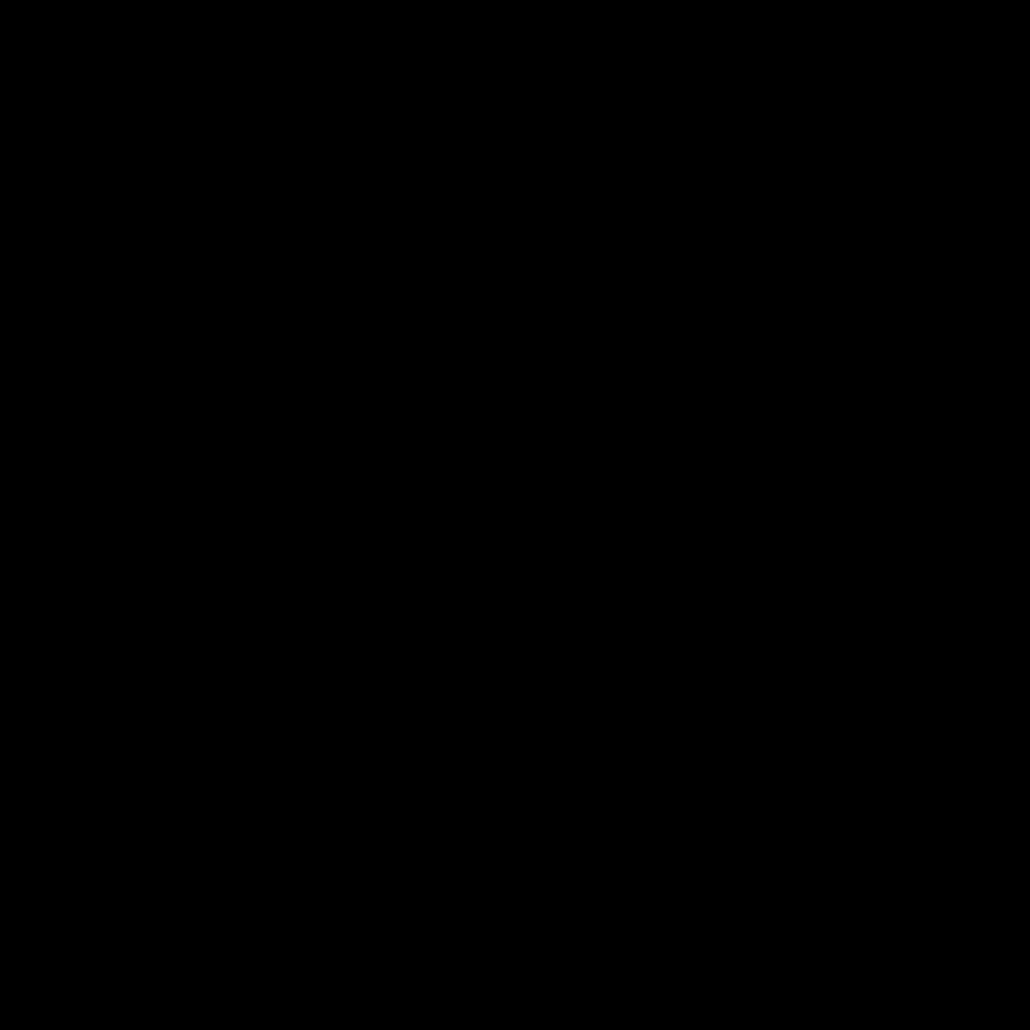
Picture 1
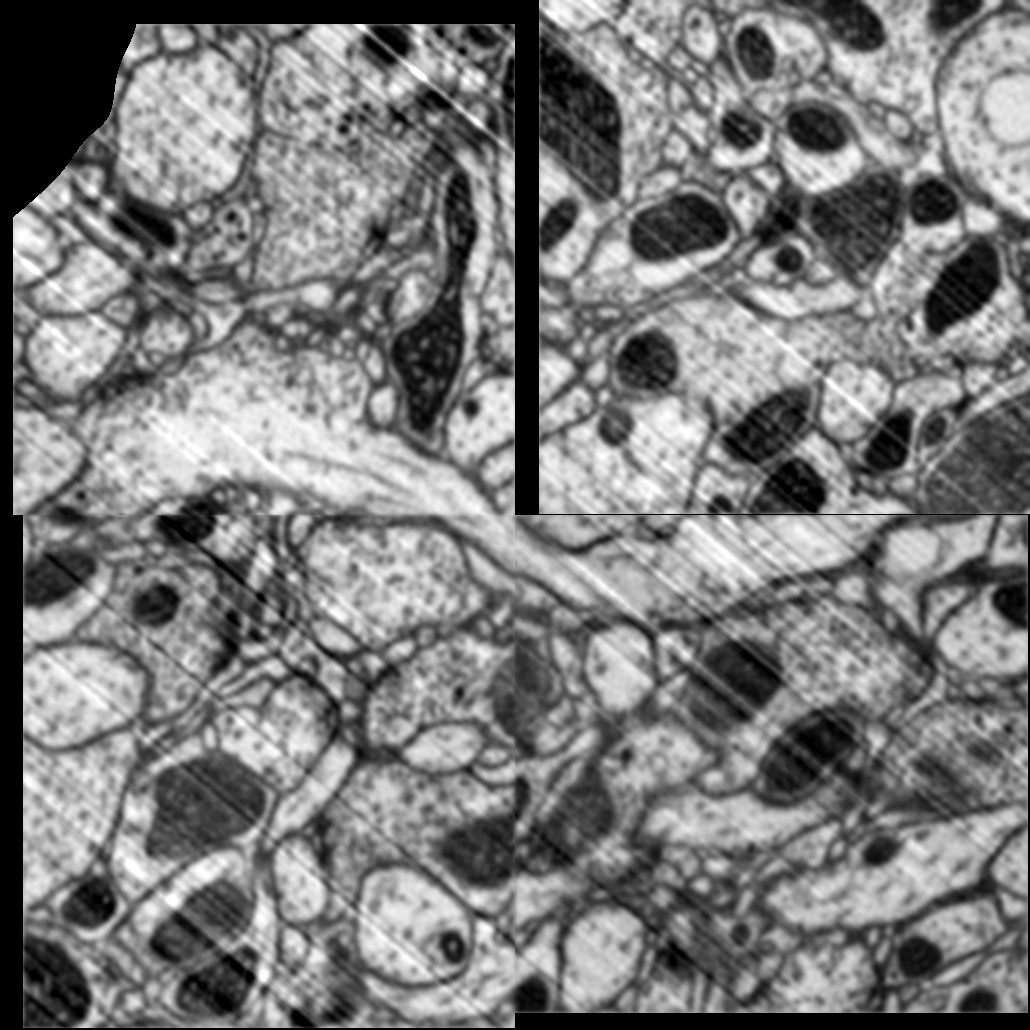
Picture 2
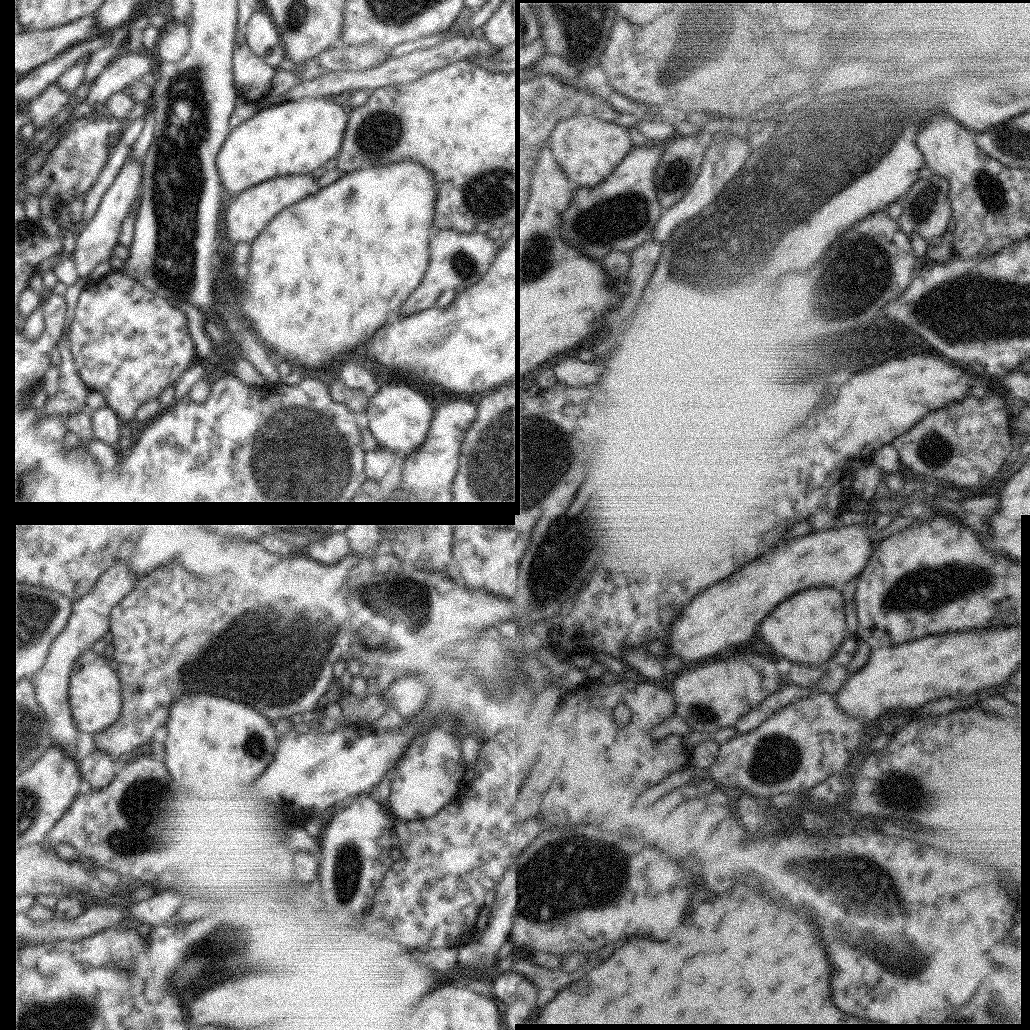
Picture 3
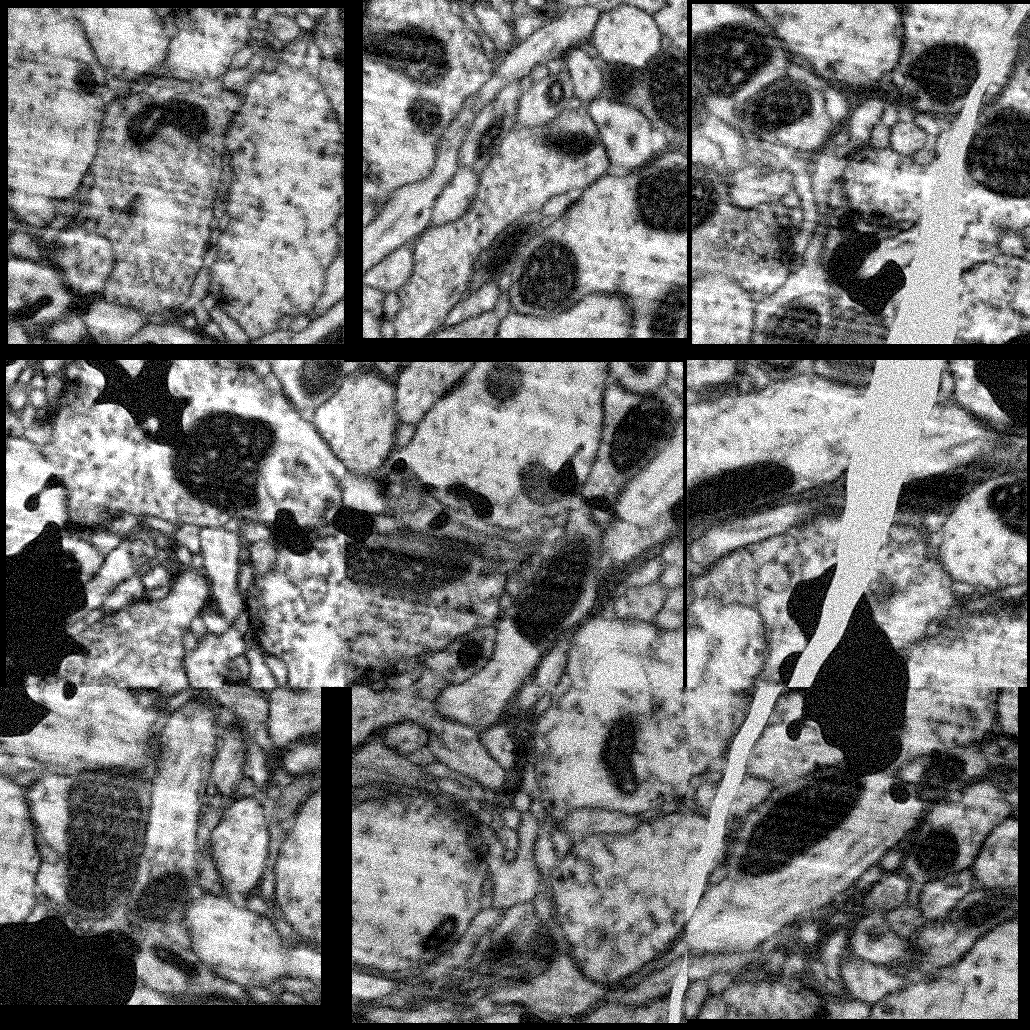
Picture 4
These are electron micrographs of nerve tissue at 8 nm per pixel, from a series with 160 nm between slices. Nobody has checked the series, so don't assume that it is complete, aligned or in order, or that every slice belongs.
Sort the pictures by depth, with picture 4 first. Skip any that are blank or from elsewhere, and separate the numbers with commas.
4, 2, 3

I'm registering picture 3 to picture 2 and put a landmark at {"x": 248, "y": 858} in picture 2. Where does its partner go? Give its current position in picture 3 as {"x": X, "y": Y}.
{"x": 47, "y": 672}

